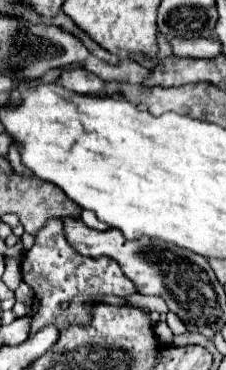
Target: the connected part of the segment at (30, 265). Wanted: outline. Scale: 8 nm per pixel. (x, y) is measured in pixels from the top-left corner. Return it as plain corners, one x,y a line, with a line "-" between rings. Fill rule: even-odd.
51,217
35,233
35,245
25,253
23,259
23,281
33,287
35,297
41,301
39,313
33,317
33,333
37,333
37,329
45,327
47,323
55,323
59,329
63,329
67,323
87,323
93,297
135,293
133,283
121,273
117,261
109,257
85,257
69,245
61,217
-
61,301
71,301
69,309
61,309

